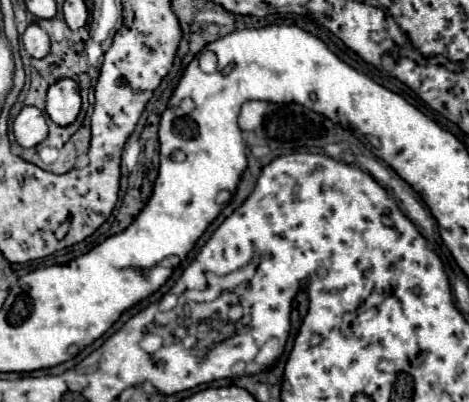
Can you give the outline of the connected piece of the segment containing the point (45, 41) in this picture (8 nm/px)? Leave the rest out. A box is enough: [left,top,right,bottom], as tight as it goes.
[21,23,49,59]

